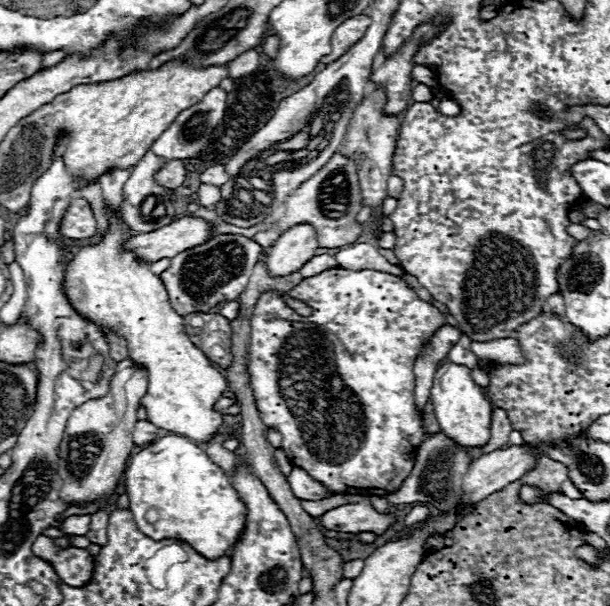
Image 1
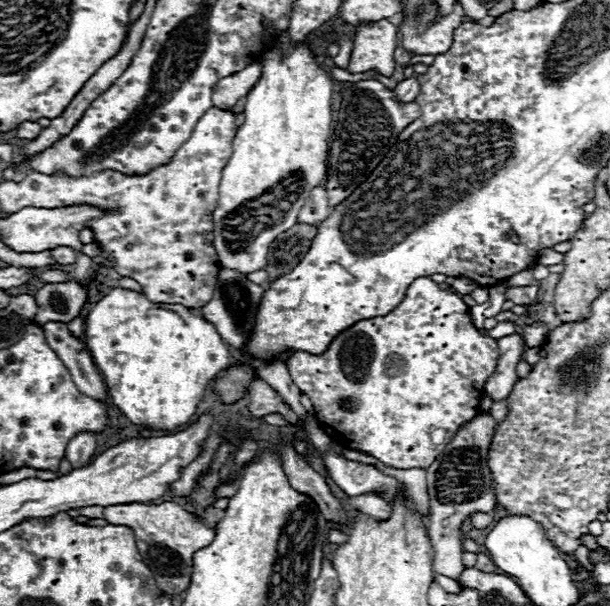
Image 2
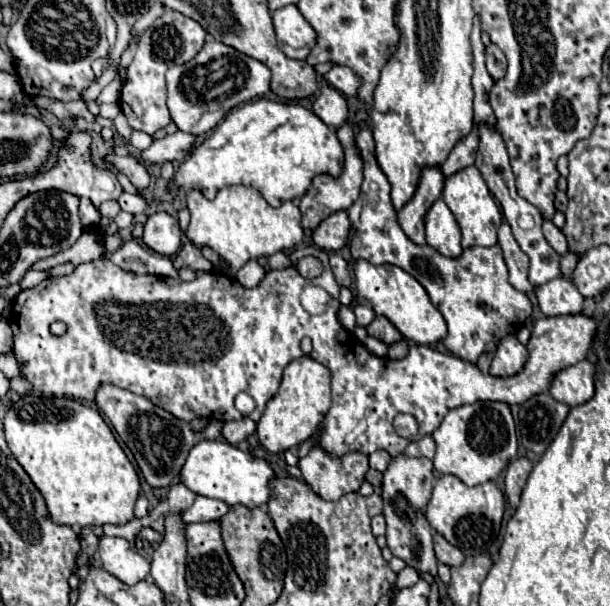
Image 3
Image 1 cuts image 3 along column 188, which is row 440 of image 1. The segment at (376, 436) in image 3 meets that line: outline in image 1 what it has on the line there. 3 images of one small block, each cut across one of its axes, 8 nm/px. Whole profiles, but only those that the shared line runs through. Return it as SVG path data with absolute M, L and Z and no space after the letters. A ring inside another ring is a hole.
M330 268L324 270L318 276L304 278L294 290L290 290L290 296L296 300L302 300L312 308L310 316L300 316L296 314L290 306L284 304L282 296L276 296L274 292L262 294L258 300L258 306L254 308L254 314L250 318L250 348L248 348L248 372L250 372L250 386L254 392L256 408L260 412L260 420L266 428L274 428L282 434L282 450L286 452L288 460L304 468L314 480L320 480L328 490L334 490L336 494L370 494L370 496L386 496L396 492L402 482L408 478L410 470L414 468L416 452L418 446L424 438L424 426L422 426L422 416L416 412L414 406L414 362L426 342L434 336L434 332L448 324L446 318L440 314L436 306L430 302L424 302L418 298L418 294L398 276L388 274L388 272L378 272L378 270L346 270L346 268Z

